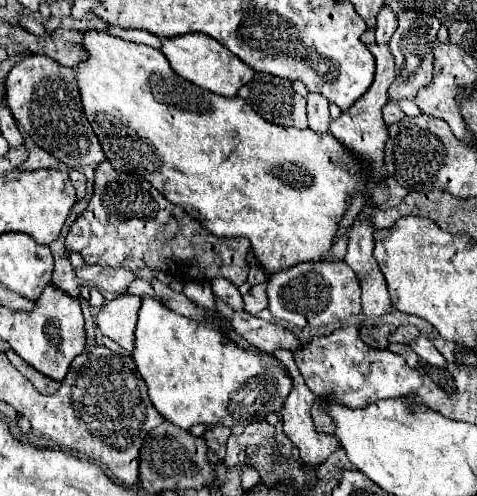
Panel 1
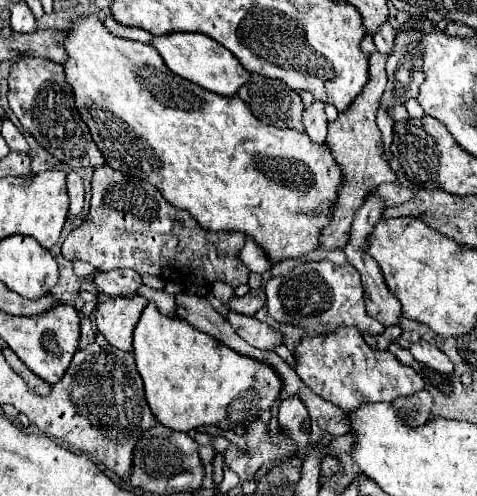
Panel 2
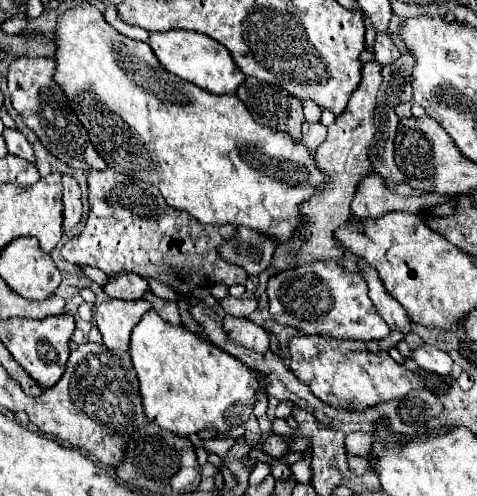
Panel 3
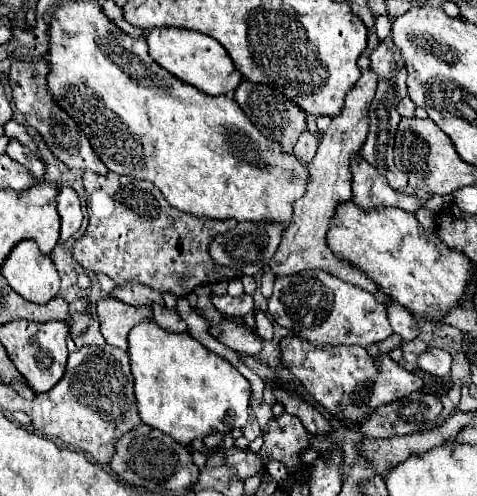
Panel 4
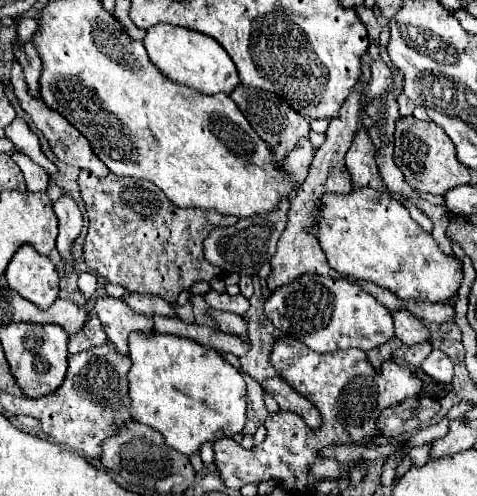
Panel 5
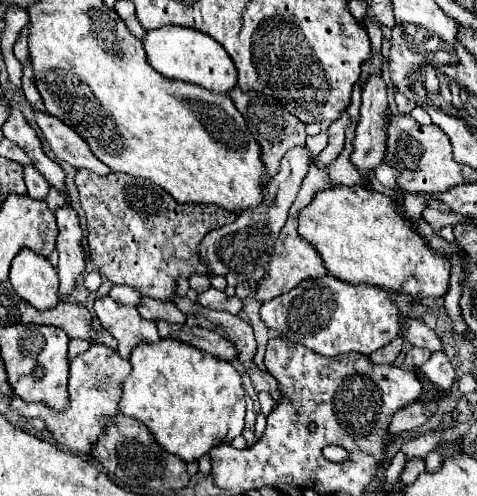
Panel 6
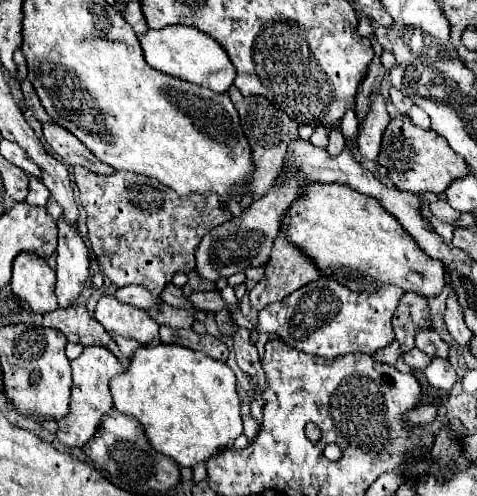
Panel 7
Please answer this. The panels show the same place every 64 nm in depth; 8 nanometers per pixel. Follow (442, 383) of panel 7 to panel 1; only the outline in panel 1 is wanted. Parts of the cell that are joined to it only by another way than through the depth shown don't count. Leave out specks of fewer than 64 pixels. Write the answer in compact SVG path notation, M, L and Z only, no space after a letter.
M418 336L416 340L412 340L410 348L412 348L422 360L426 360L426 362L432 364L432 366L438 366L438 368L444 368L444 366L446 366L444 356L442 356L442 354L432 346L432 342L430 342L428 338L424 338L424 336Z

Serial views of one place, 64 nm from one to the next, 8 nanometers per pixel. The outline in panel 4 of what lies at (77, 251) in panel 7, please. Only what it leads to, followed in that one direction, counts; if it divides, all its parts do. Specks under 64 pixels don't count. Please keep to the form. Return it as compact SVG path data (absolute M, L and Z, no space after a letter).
M64 184L58 194L58 214L62 218L60 242L66 242L82 224L82 208L80 208L78 192L68 184Z

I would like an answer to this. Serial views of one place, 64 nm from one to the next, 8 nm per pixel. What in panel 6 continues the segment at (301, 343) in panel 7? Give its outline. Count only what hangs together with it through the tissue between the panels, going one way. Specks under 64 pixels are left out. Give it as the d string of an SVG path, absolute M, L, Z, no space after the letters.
M334 276L302 280L292 292L264 302L260 316L268 328L278 330L288 340L322 356L336 356L342 352L370 354L398 336L398 310L378 286L344 284Z

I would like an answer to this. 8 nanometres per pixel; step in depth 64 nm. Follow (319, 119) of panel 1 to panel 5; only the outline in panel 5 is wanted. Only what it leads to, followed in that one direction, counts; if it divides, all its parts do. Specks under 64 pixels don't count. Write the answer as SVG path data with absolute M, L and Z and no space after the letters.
M304 138L304 140L300 140L300 142L296 144L296 148L286 156L284 168L286 168L292 176L296 176L296 182L298 182L298 184L304 182L304 178L306 178L306 174L308 174L308 168L310 168L310 164L312 164L314 152L316 152L316 150L314 150L312 142L310 142L308 138Z

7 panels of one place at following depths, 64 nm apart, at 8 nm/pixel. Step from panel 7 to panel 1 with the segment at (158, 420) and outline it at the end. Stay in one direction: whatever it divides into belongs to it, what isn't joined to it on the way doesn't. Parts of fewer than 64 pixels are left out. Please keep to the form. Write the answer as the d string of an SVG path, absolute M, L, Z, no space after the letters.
M190 282L190 286L184 290L184 294L206 312L206 320L196 322L190 318L184 318L172 310L168 310L162 302L150 296L142 296L142 306L138 312L138 324L136 324L136 348L132 352L134 362L138 366L138 372L146 380L150 400L154 408L176 426L188 430L196 424L222 424L228 428L236 426L248 426L260 420L266 420L270 412L280 412L284 406L284 400L288 398L292 390L292 378L288 374L288 368L274 356L258 350L248 350L238 344L226 334L226 330L220 326L216 316L222 316L216 308L214 294L210 290L210 282Z

